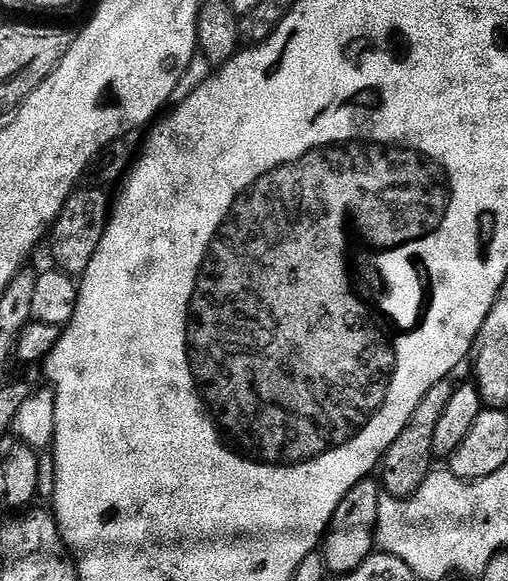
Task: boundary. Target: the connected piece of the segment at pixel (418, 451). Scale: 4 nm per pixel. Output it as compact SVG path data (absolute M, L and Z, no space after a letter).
M444 379L436 386L432 386L432 390L428 390L428 394L424 394L424 398L420 398L420 406L416 406L416 410L412 410L412 418L408 418L408 426L404 426L404 430L400 430L400 438L396 438L396 442L392 442L392 446L388 446L380 465L380 473L382 472L380 484L385 495L408 498L412 494L416 494L416 490L420 490L424 478L428 478L433 465L430 463L435 463L436 460L432 450L432 437L455 390L455 385L450 383L449 379Z

